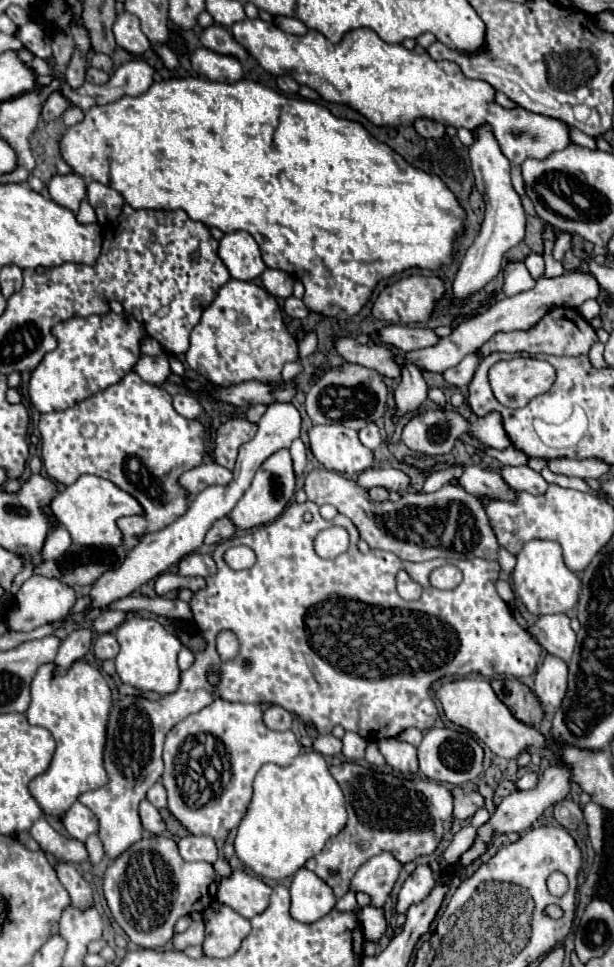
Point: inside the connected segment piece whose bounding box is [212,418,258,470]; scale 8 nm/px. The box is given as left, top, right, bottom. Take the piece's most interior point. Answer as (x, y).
(231, 435)

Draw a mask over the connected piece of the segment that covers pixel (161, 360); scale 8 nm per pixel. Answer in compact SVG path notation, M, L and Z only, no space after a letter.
M142 354L138 358L138 362L134 364L134 372L148 384L162 384L162 382L166 382L166 378L170 374L168 356L166 354L160 354L160 356Z

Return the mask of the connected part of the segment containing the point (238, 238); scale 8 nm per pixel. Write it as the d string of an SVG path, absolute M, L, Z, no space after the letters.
M248 232L224 234L218 254L236 280L256 280L266 270L260 248Z

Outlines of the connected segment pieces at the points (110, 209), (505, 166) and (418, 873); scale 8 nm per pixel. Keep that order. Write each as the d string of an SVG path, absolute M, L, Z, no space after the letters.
M88 182L86 188L88 188L88 202L96 210L100 224L108 224L114 218L118 218L122 206L124 206L124 200L116 190L102 186L98 182Z
M488 126L480 128L476 132L476 136L478 136L476 142L470 146L470 162L472 162L476 188L486 202L486 214L484 214L482 228L480 228L478 236L474 238L472 246L466 250L460 270L458 270L458 276L454 280L452 292L454 292L456 302L466 300L470 294L478 292L480 288L484 288L490 280L494 280L500 274L504 254L512 246L516 246L518 242L524 240L524 226L526 226L524 208L522 208L520 198L514 192L512 182L510 182L510 160L500 152L500 146Z
M418 864L414 868L414 872L406 878L406 882L402 884L402 890L398 894L398 901L396 903L396 912L398 914L406 914L406 910L416 904L422 902L430 890L434 888L434 872L430 870L428 864Z

